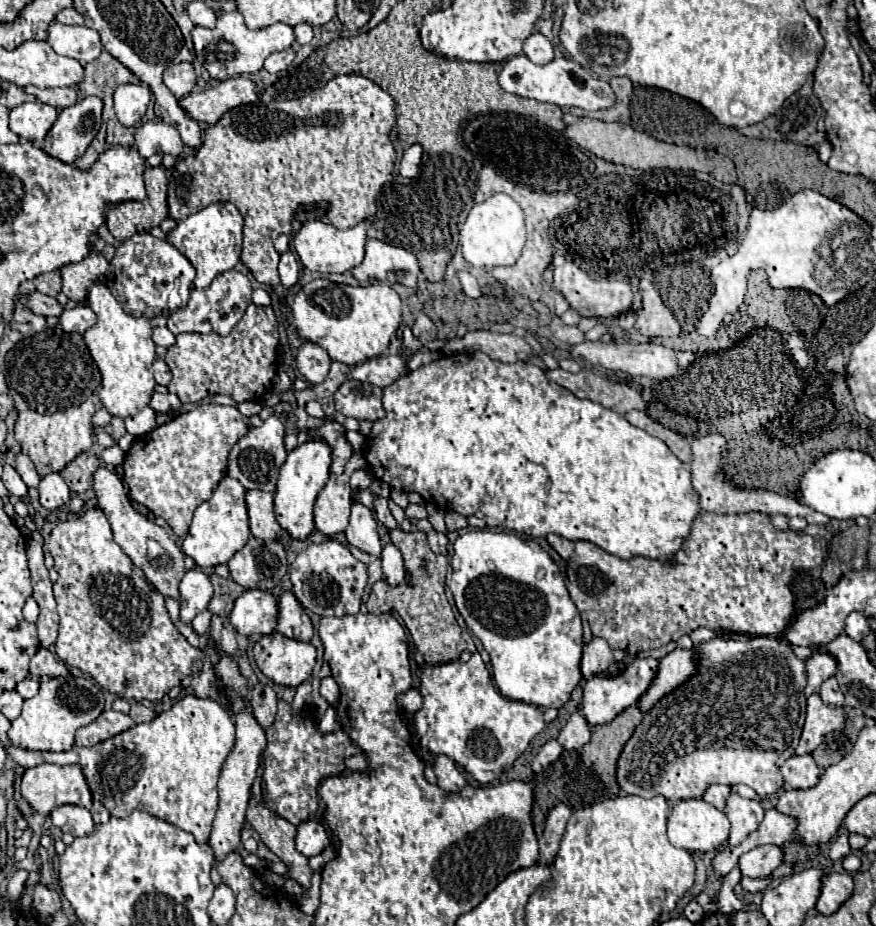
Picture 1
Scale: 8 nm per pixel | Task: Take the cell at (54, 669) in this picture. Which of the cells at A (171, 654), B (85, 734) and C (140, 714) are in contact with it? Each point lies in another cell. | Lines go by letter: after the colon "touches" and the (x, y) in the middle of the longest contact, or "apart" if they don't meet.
A: touches (61, 660)
B: apart
C: apart

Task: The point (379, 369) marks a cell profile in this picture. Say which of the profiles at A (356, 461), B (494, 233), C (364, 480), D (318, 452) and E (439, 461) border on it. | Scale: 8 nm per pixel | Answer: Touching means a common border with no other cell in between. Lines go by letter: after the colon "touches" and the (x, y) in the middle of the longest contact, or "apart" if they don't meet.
A: apart
B: apart
C: apart
D: apart
E: touches (393, 382)

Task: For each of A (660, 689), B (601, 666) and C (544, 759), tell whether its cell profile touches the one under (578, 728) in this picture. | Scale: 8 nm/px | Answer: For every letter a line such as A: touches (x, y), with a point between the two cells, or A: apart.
A: apart
B: apart
C: touches (560, 744)

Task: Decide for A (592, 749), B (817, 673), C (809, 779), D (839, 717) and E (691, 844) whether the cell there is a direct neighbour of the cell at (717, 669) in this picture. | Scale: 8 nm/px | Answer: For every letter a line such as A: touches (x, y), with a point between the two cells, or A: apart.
A: touches (621, 752)
B: touches (806, 679)
C: touches (781, 766)
D: touches (802, 725)
E: touches (687, 799)

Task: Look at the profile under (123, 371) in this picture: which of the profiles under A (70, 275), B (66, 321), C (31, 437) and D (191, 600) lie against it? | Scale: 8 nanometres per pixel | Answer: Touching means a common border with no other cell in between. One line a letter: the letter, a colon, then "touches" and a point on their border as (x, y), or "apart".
A: touches (89, 286)
B: touches (94, 317)
C: touches (97, 369)
D: apart

